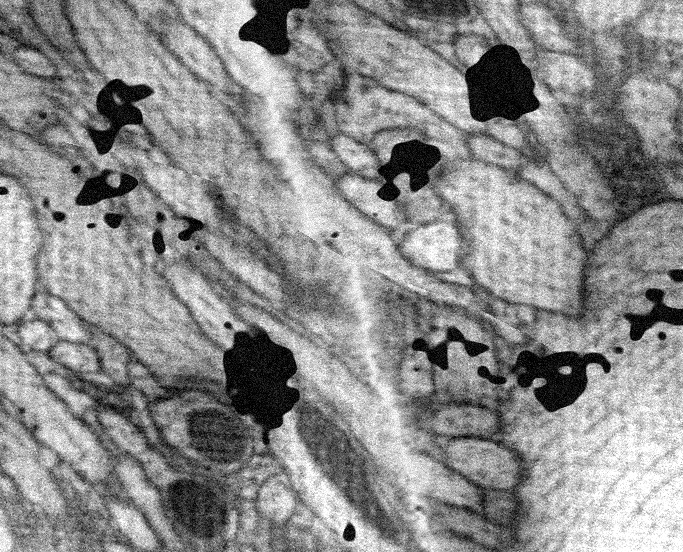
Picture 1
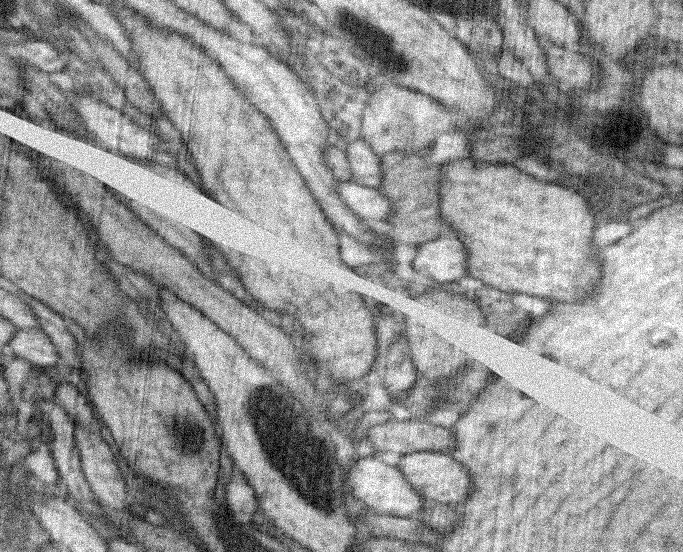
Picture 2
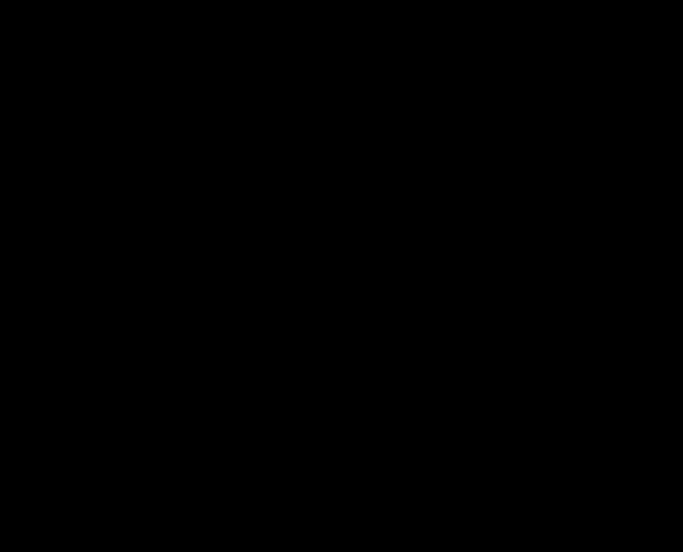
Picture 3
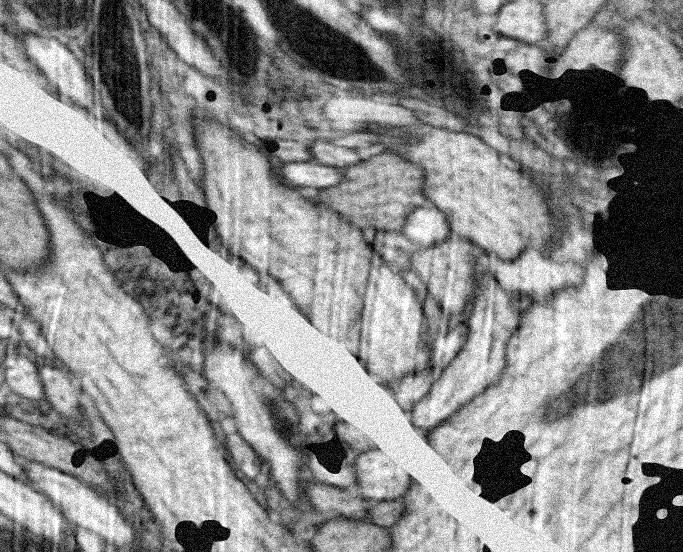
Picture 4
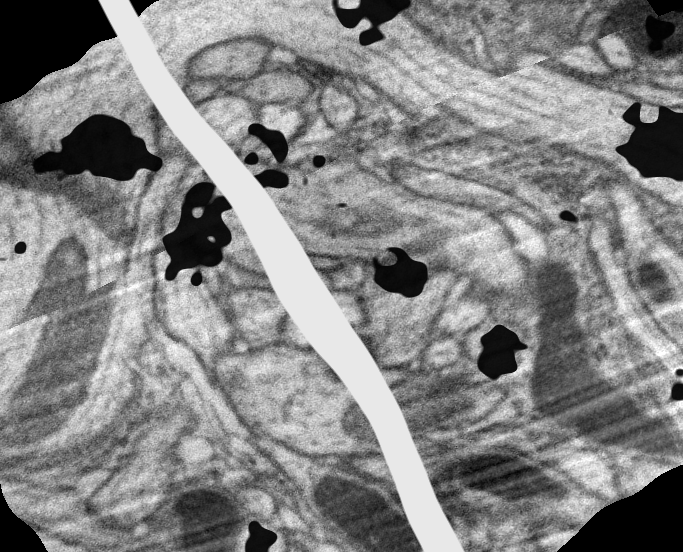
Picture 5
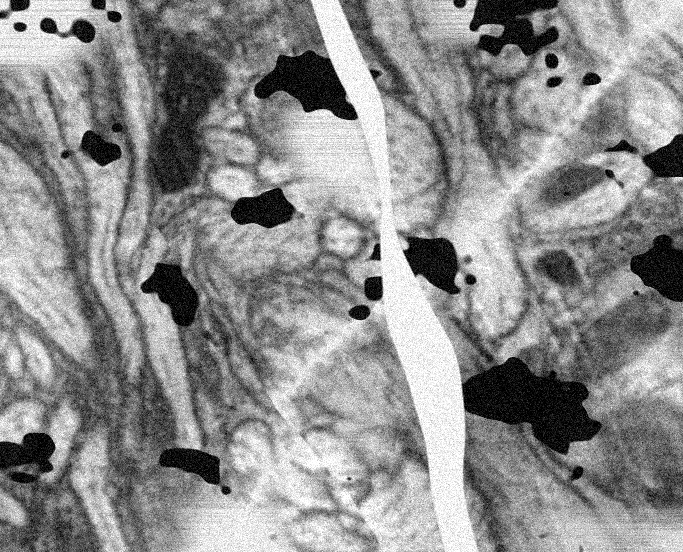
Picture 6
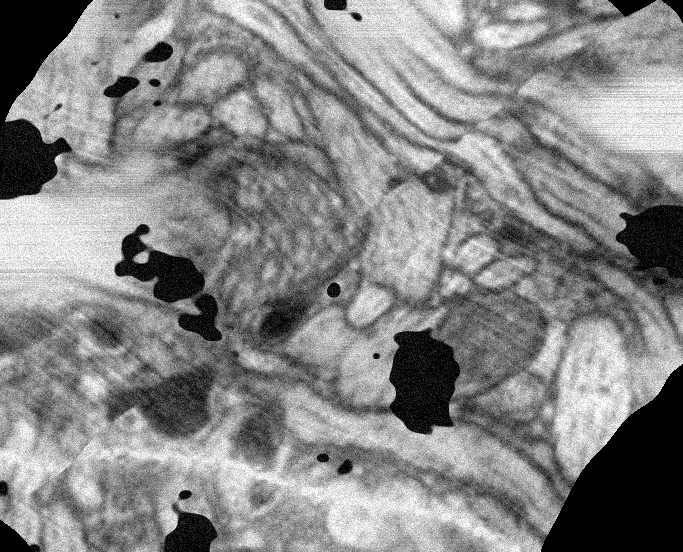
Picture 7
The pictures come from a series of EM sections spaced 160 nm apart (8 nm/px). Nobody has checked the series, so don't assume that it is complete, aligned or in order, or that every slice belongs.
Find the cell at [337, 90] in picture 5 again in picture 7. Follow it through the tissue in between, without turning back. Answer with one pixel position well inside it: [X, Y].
[283, 115]

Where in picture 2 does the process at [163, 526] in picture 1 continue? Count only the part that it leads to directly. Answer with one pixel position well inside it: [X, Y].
[97, 461]

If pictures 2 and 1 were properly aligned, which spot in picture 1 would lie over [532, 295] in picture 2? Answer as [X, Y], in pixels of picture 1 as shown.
[502, 290]

